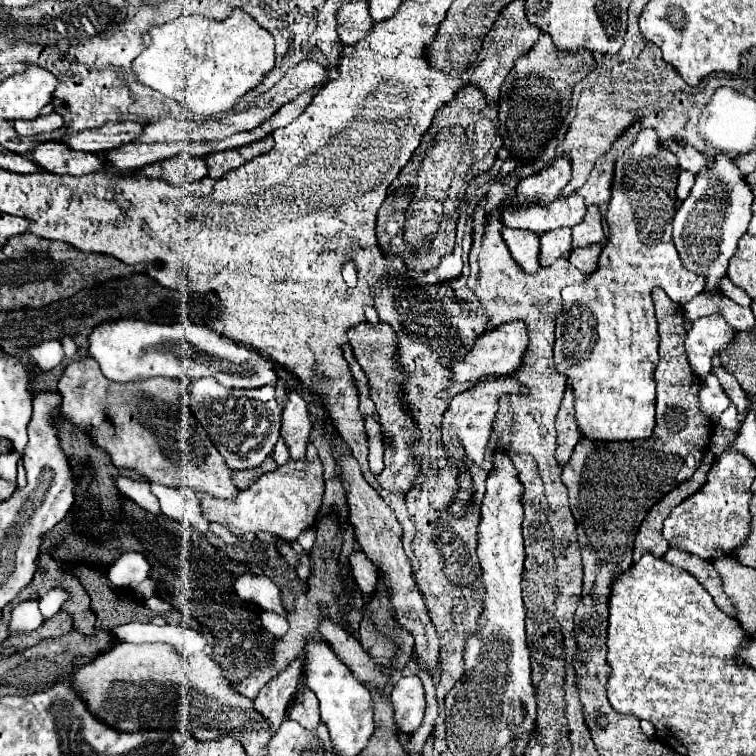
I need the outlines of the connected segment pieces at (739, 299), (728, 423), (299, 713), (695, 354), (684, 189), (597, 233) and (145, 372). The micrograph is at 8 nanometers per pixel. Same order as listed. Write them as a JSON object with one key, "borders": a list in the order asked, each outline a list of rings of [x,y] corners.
{"borders":[[[[726,276],[720,280],[720,288],[722,288],[724,296],[728,296],[730,300],[734,300],[736,304],[740,304],[740,306],[750,306],[750,296],[748,296],[746,292],[742,292],[740,288],[736,288],[734,284],[730,284],[730,280],[728,280]]],[[[734,405],[727,408],[719,417],[718,425],[727,430],[739,430],[738,411]]],[[[304,688],[304,692],[300,692],[300,694],[296,694],[288,708],[288,718],[300,722],[304,728],[316,728],[320,722],[316,694],[308,688]]],[[[706,316],[692,322],[686,338],[686,354],[692,370],[702,376],[710,372],[710,360],[718,350],[734,340],[734,330],[722,322],[722,316]]],[[[682,170],[680,176],[678,176],[678,188],[676,188],[676,194],[680,200],[686,200],[686,196],[690,194],[690,188],[694,186],[694,174],[688,172],[688,170]]],[[[590,206],[584,220],[572,228],[572,250],[602,242],[604,242],[604,230],[602,230],[600,212],[598,206]]],[[[140,316],[144,320],[106,320],[98,324],[88,336],[88,350],[100,364],[106,378],[116,382],[144,380],[150,376],[168,376],[180,380],[216,378],[226,388],[260,388],[276,384],[274,364],[262,360],[258,352],[230,342],[226,336],[200,324],[152,324],[158,316]]]]}

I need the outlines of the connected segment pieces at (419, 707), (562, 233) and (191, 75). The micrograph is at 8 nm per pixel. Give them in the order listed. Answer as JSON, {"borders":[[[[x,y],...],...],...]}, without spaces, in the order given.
{"borders":[[[[406,674],[398,680],[390,694],[394,706],[394,724],[398,738],[410,736],[424,718],[424,686],[416,674]]],[[[570,228],[550,230],[540,236],[540,266],[552,266],[558,258],[568,258],[570,254]]],[[[240,8],[232,10],[226,20],[210,20],[198,14],[180,16],[168,24],[150,28],[148,34],[152,36],[150,44],[132,62],[136,80],[144,80],[144,86],[176,100],[186,118],[190,112],[201,118],[226,114],[274,66],[272,34]]]]}

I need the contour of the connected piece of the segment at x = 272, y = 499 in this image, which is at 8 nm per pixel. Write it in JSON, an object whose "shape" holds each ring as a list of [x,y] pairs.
{"shape":[[[308,444],[304,460],[288,460],[284,466],[268,472],[258,482],[254,482],[248,490],[238,492],[232,500],[216,498],[206,492],[196,492],[198,502],[202,506],[202,514],[208,522],[216,522],[230,530],[242,532],[270,532],[282,540],[296,540],[300,532],[312,528],[316,522],[316,514],[320,510],[320,500],[324,494],[322,480],[322,462],[316,454],[316,448]]]}

